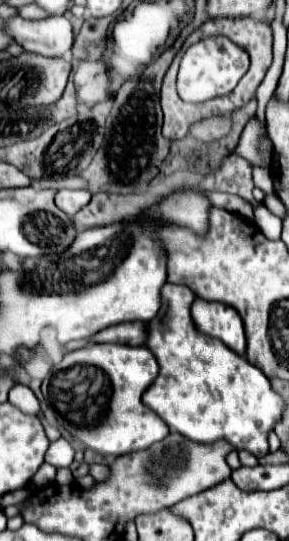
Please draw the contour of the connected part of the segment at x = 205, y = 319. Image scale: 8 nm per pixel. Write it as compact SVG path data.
M196 298L192 302L192 318L194 316L196 316L194 324L200 332L222 340L230 350L234 350L240 356L246 352L244 324L232 306Z

